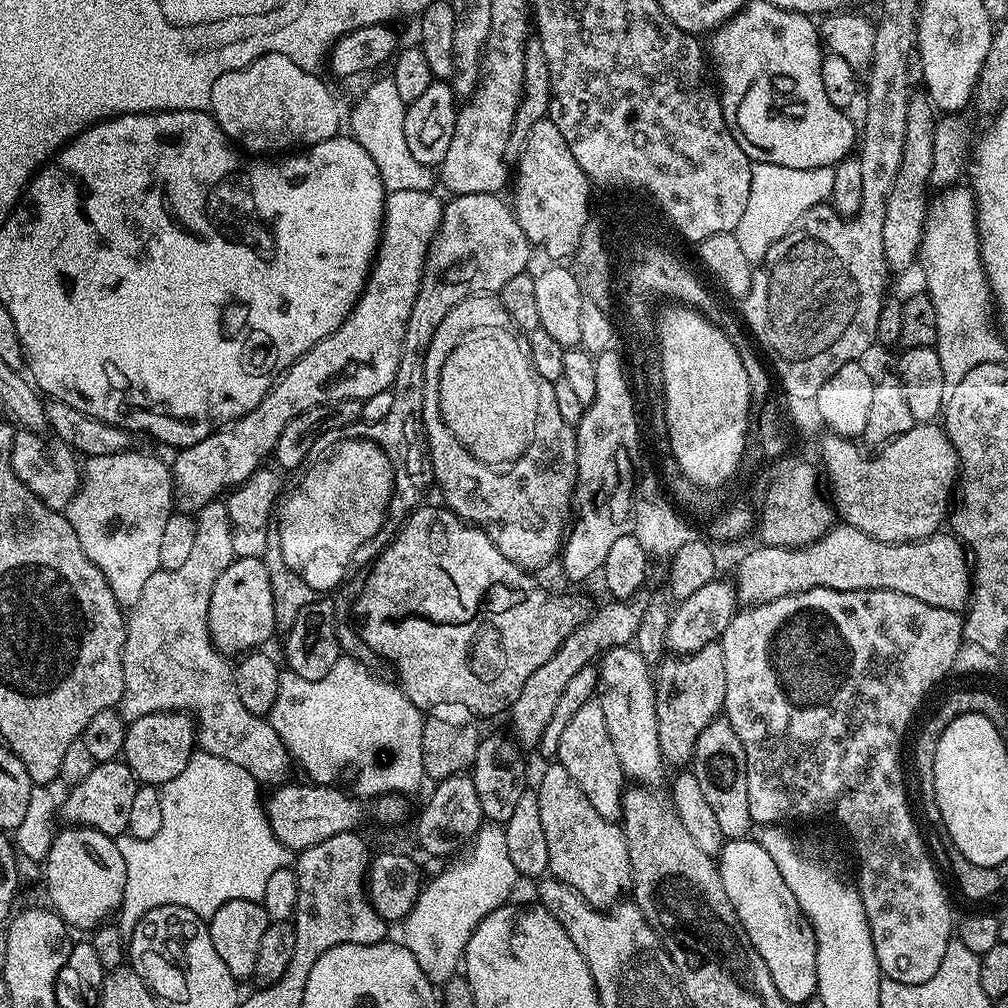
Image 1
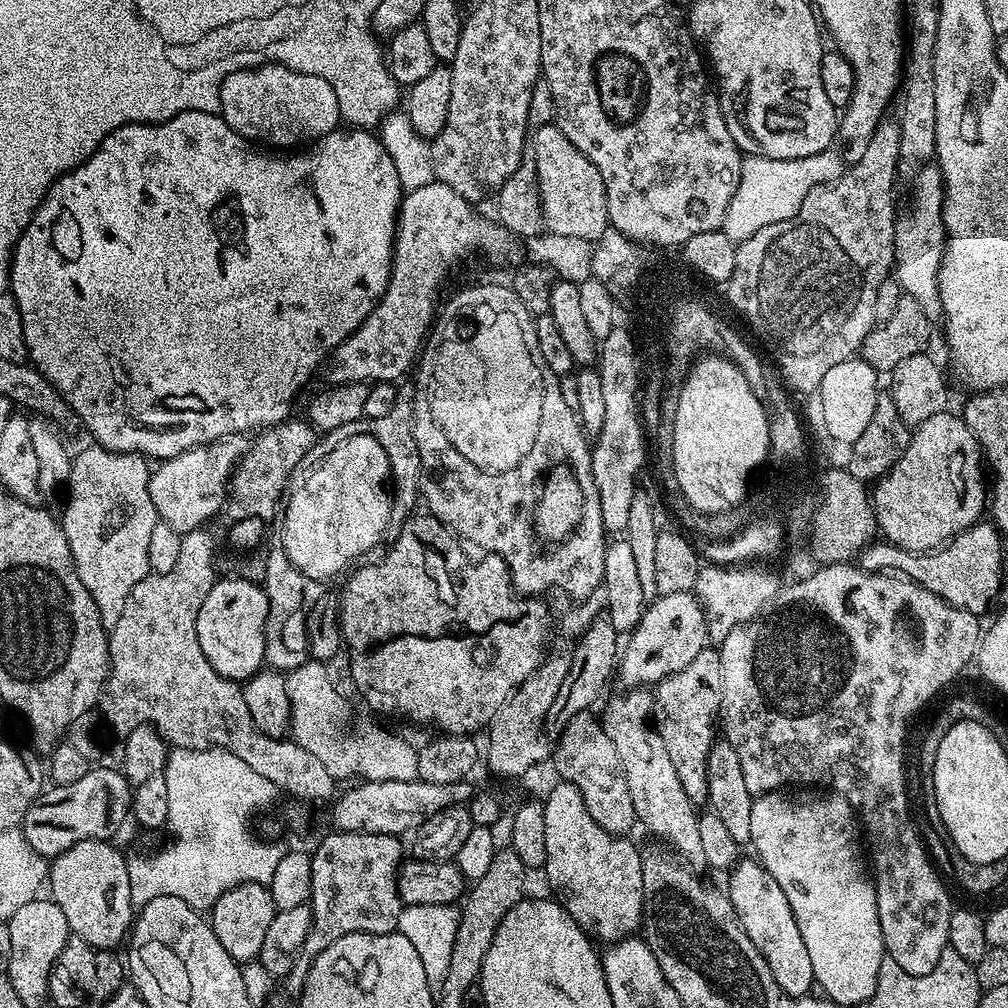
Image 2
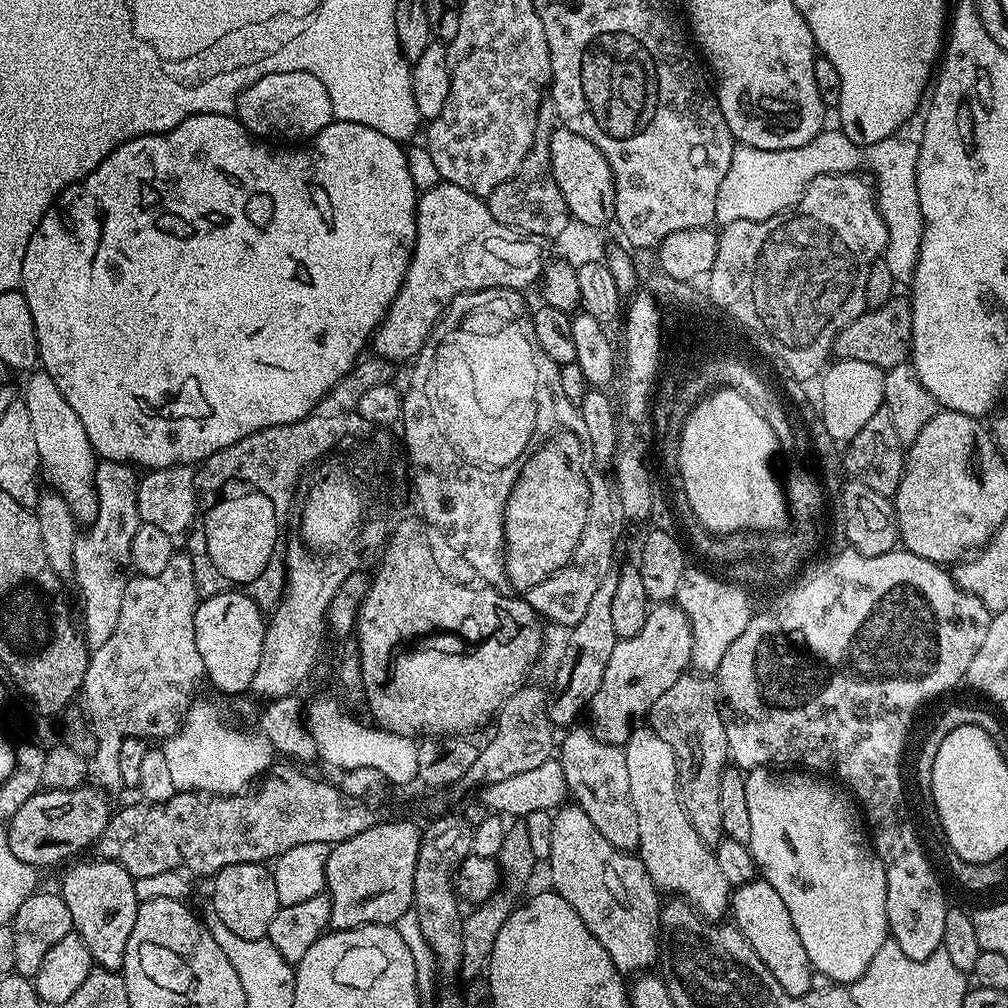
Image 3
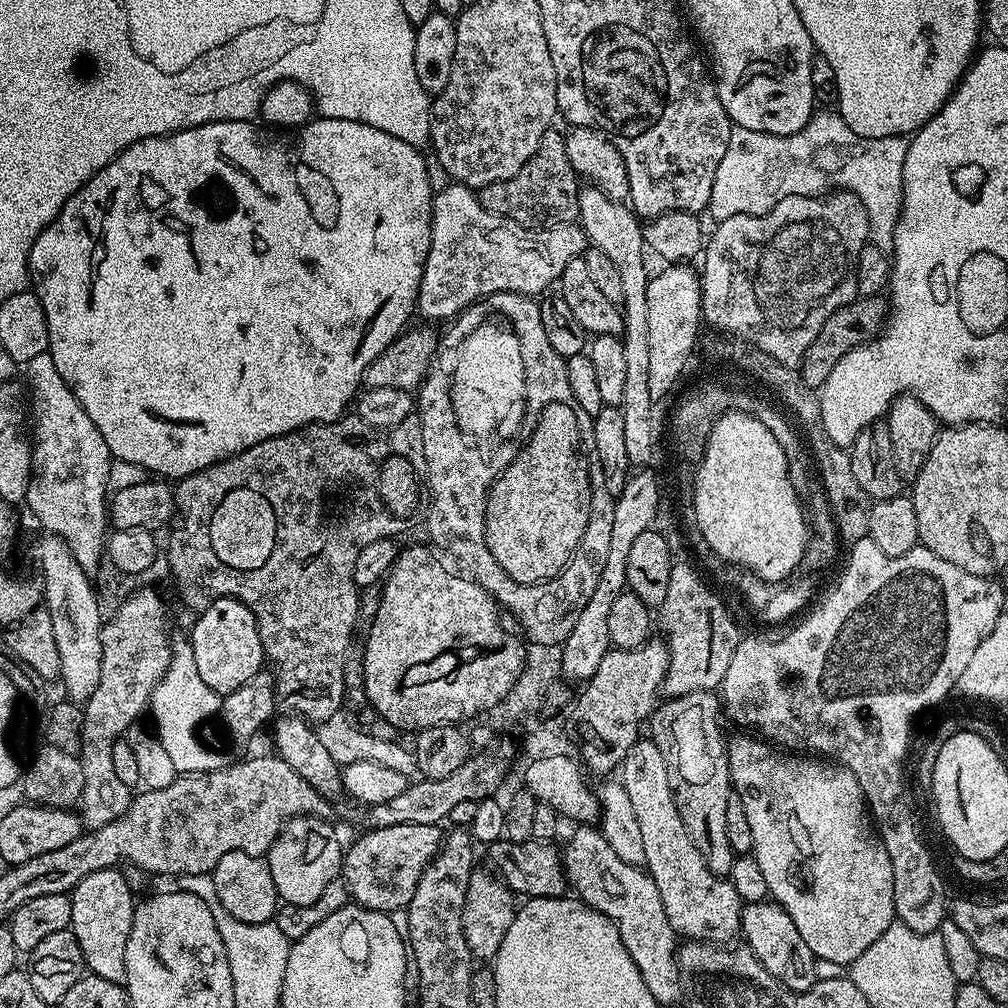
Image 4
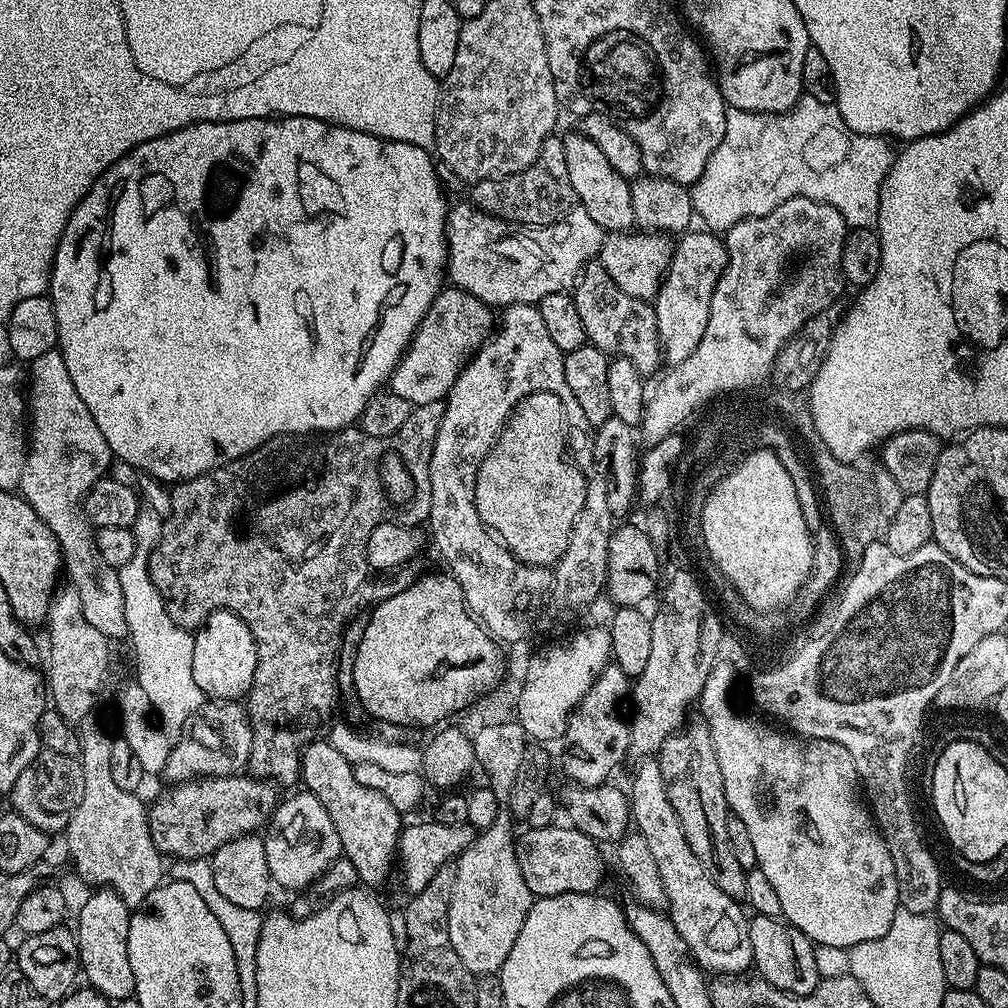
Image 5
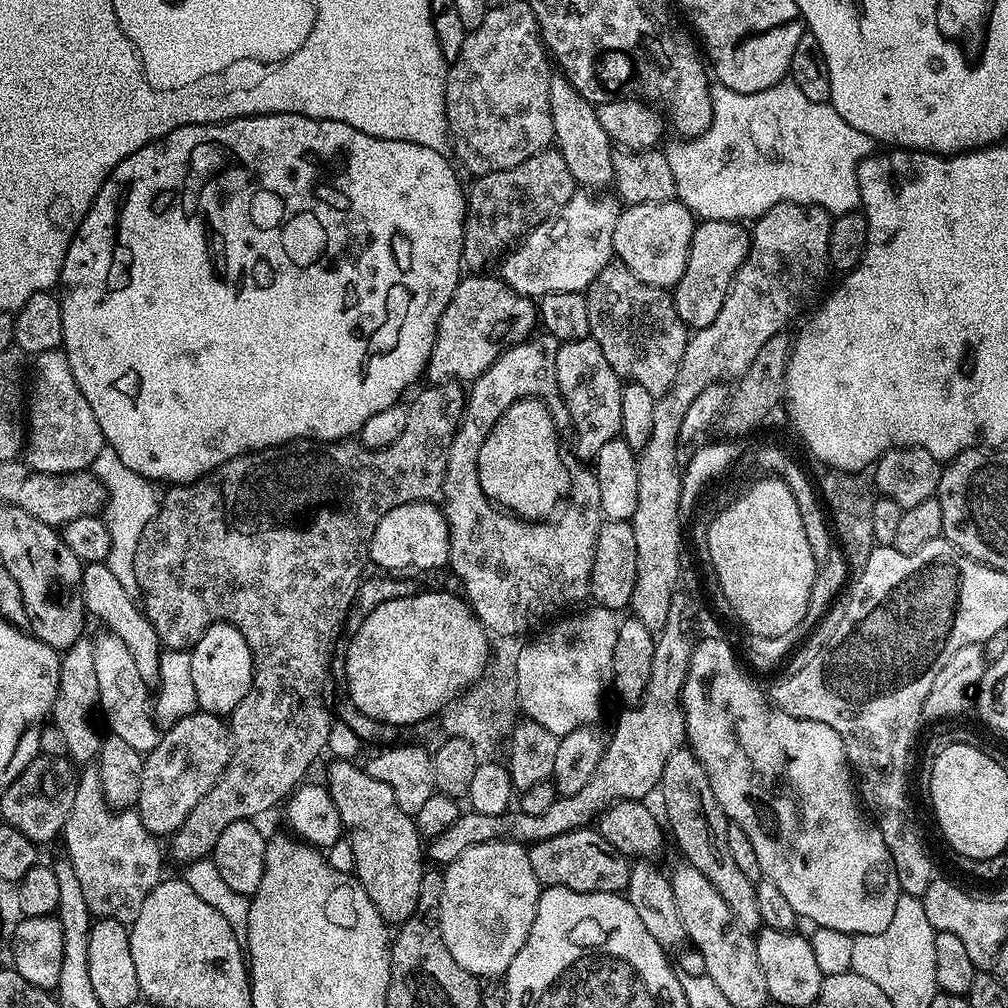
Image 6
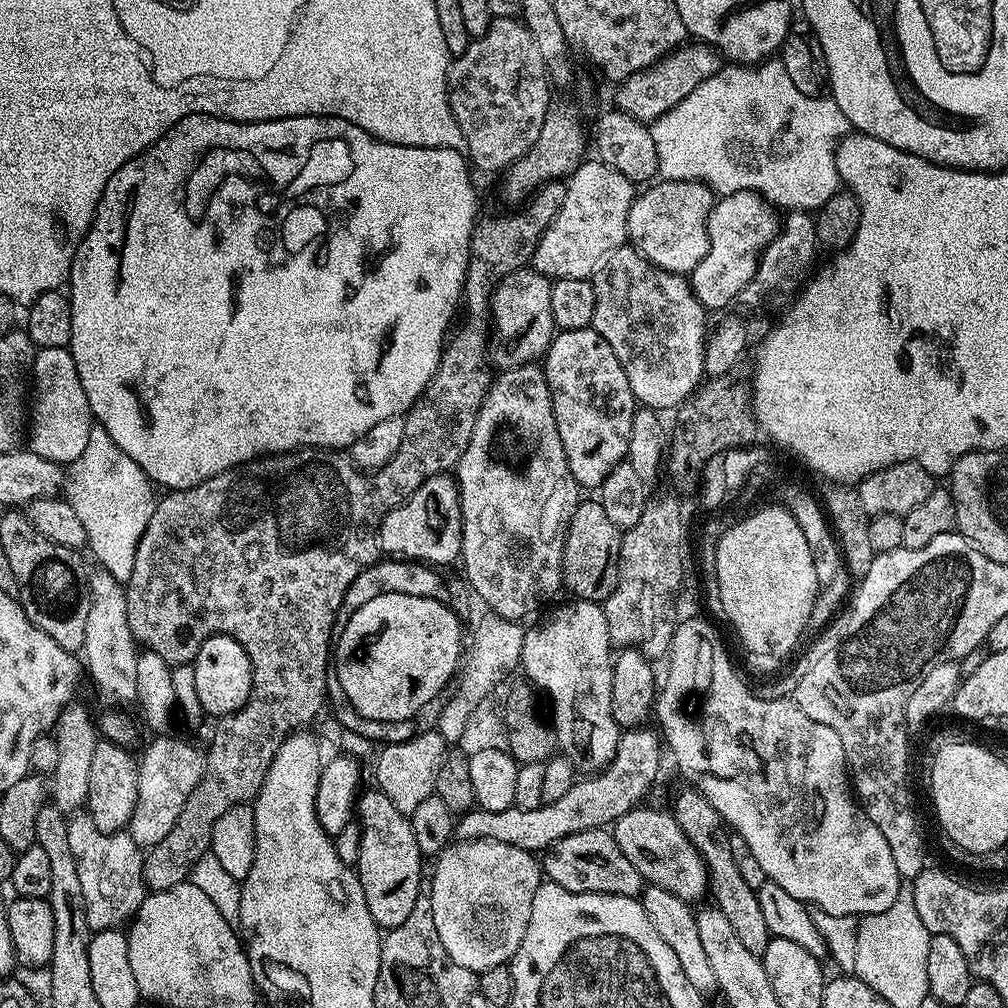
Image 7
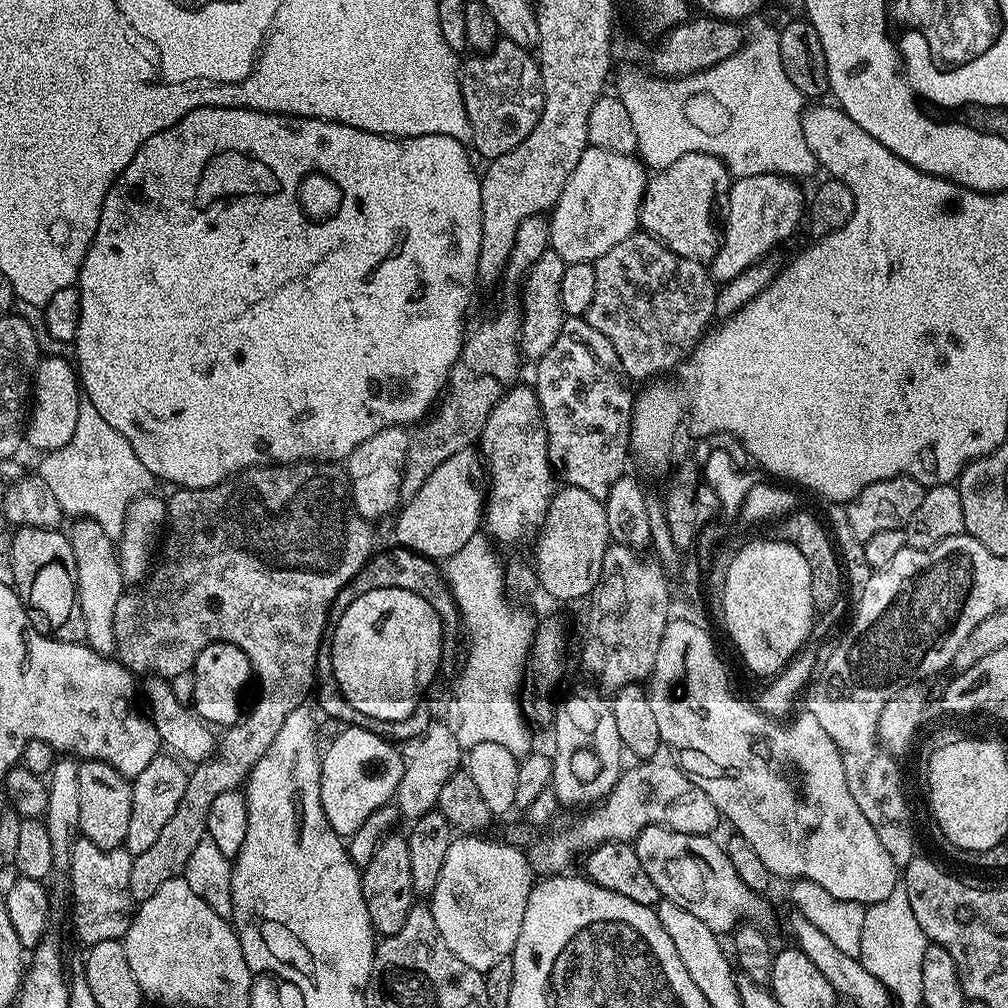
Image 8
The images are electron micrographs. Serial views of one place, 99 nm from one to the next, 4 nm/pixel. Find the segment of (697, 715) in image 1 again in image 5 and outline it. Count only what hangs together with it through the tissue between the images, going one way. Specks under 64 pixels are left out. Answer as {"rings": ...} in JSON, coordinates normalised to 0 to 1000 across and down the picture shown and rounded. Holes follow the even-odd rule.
{"rings":[[[686,718],[661,732],[655,741],[653,753],[661,776],[661,792],[665,792],[665,800],[669,800],[673,815],[677,815],[677,827],[681,827],[681,835],[685,835],[685,843],[688,843],[692,855],[696,855],[696,863],[704,867],[704,875],[708,875],[716,887],[737,894],[742,867],[739,861],[732,859],[720,831],[724,803],[716,780],[716,764],[712,764],[712,752],[701,718]]]}

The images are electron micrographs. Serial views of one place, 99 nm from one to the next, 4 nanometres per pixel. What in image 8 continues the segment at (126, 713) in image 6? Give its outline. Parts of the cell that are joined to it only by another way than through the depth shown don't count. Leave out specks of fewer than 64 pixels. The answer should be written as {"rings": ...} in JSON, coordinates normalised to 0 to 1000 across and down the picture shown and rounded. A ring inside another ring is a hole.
{"rings":[[[76,515],[69,527],[75,572],[77,573],[77,593],[81,613],[85,617],[85,638],[97,649],[110,652],[115,646],[113,633],[113,605],[117,602],[117,593],[125,586],[125,580],[119,565],[119,553],[112,533],[106,532],[92,516]]]}

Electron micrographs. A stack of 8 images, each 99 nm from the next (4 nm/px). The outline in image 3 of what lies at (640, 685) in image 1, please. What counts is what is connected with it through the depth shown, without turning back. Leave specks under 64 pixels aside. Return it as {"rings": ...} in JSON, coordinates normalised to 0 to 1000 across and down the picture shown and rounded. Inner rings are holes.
{"rings":[[[645,720],[628,721],[623,735],[617,739],[621,748],[621,765],[625,771],[625,792],[629,796],[629,808],[633,808],[633,831],[635,840],[633,848],[641,859],[645,871],[656,886],[666,887],[676,893],[682,893],[699,913],[714,915],[724,905],[724,882],[720,870],[714,866],[709,844],[692,831],[688,819],[685,819],[685,812],[681,812],[681,804],[675,795],[675,781],[671,775],[671,749],[662,736],[653,732]]]}

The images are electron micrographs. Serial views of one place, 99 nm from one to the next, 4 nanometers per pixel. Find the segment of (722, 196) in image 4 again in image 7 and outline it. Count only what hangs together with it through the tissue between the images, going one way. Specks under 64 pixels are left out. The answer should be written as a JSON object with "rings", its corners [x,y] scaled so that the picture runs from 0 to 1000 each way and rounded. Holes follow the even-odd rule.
{"rings":[[[763,58],[749,65],[715,66],[714,71],[708,73],[708,77],[700,77],[700,81],[693,83],[686,93],[681,93],[677,101],[673,101],[668,107],[661,109],[661,113],[646,120],[645,126],[649,137],[649,150],[653,153],[652,172],[660,179],[692,179],[696,183],[701,183],[711,195],[733,190],[753,190],[763,202],[774,208],[812,208],[835,187],[829,164],[829,145],[843,131],[839,113],[835,113],[835,109],[831,109],[831,105],[823,97],[796,93],[796,89],[788,85],[784,73],[780,73],[780,65],[772,58]]]}

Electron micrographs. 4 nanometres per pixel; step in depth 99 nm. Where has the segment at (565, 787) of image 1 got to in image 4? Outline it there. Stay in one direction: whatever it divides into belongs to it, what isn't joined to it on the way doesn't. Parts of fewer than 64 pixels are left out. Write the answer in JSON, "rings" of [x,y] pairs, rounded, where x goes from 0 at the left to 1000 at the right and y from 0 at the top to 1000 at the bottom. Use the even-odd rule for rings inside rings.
{"rings":[[[571,819],[568,822],[563,838],[558,841],[563,881],[584,901],[601,907],[601,911],[609,915],[617,931],[617,938],[621,938],[625,950],[629,950],[629,958],[633,958],[633,966],[637,966],[641,982],[649,986],[652,994],[657,998],[674,997],[677,985],[675,961],[671,959],[673,926],[665,919],[665,911],[661,911],[661,899],[657,899],[649,871],[639,861],[617,855],[617,851],[605,843],[605,835],[601,835],[594,820]]]}

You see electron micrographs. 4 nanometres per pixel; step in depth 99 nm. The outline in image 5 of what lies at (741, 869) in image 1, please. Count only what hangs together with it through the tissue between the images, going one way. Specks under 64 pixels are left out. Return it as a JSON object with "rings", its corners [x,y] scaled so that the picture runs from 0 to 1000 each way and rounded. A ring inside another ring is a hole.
{"rings":[[[747,908],[743,912],[742,922],[746,955],[749,963],[754,963],[751,964],[753,971],[789,988],[804,986],[813,977],[812,958],[808,954],[808,938],[800,931],[800,927],[796,927],[796,923],[792,923],[774,909],[752,908]]]}

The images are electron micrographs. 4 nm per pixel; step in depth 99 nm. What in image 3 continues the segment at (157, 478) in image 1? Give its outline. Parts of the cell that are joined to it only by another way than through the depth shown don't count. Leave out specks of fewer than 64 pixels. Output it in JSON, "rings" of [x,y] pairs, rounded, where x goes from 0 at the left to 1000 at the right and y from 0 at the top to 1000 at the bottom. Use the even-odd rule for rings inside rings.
{"rings":[[[102,456],[96,461],[94,480],[98,494],[97,510],[86,523],[84,528],[87,529],[81,528],[75,533],[71,571],[82,595],[81,630],[90,646],[109,633],[120,608],[121,589],[127,576],[125,565],[130,561],[129,538],[141,518],[139,507],[136,506],[137,472],[133,468],[130,461],[115,456]]]}

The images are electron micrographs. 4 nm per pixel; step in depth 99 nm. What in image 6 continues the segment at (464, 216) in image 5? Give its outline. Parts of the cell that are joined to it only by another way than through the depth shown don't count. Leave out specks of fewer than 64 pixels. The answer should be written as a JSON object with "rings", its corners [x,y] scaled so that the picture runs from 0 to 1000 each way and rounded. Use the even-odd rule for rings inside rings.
{"rings":[[[572,189],[550,217],[535,222],[529,230],[523,230],[499,255],[495,273],[511,290],[529,296],[582,288],[589,276],[593,276],[599,265],[609,258],[609,220],[617,206],[606,193],[599,193],[603,192]]]}

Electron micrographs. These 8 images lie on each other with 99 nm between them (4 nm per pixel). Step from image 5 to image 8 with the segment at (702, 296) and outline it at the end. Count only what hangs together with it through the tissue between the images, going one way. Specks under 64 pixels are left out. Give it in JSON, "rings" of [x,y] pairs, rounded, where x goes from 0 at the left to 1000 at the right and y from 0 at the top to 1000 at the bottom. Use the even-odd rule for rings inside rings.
{"rings":[[[748,173],[747,175],[735,175],[725,180],[720,191],[722,207],[718,210],[718,222],[716,218],[716,233],[714,246],[704,259],[706,277],[711,280],[719,280],[732,275],[746,262],[753,262],[766,247],[773,247],[790,230],[790,225],[795,225],[800,214],[800,194],[794,191],[794,187],[789,178],[775,175],[774,173]]]}

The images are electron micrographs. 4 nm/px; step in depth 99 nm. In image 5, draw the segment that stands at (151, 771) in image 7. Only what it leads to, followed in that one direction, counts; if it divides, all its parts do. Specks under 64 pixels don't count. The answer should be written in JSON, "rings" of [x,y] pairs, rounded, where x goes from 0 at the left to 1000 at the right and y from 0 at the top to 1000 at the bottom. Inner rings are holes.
{"rings":[[[210,694],[200,699],[189,712],[178,723],[179,735],[171,739],[169,752],[165,752],[165,760],[161,767],[162,773],[172,774],[172,779],[178,780],[203,770],[233,770],[239,764],[245,763],[250,739],[250,722],[246,719],[244,702],[241,697],[233,694]]]}

